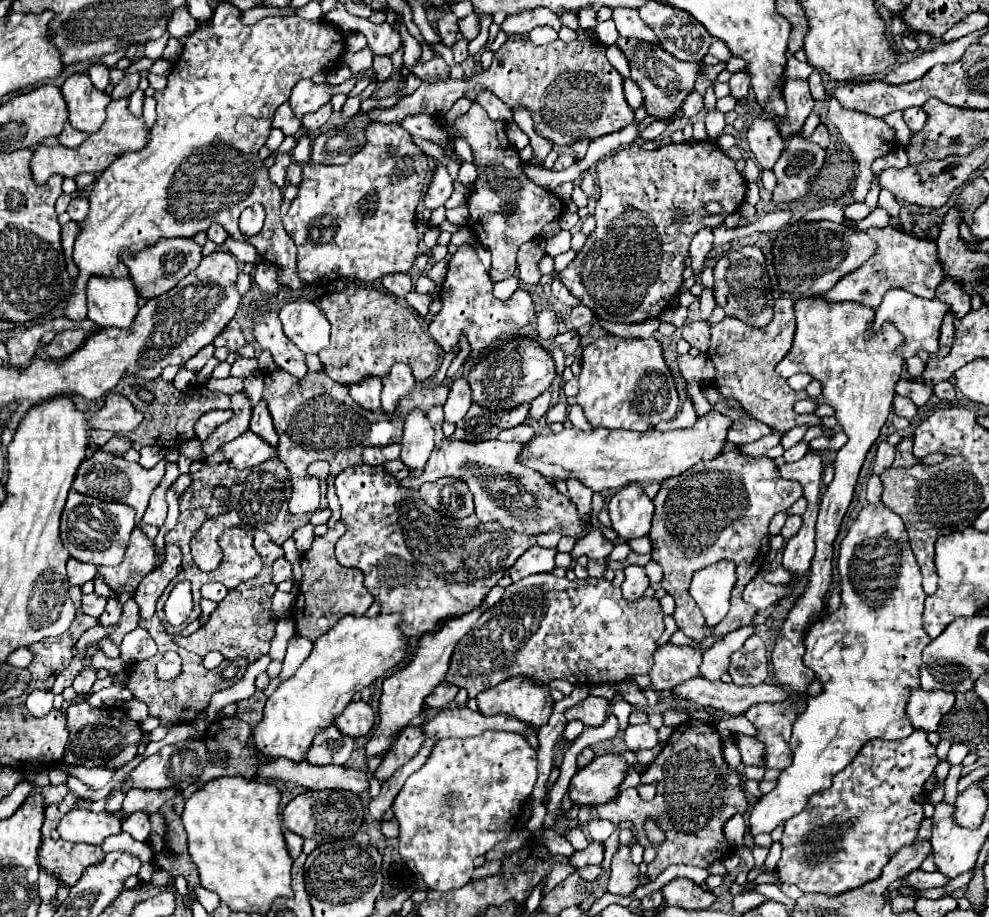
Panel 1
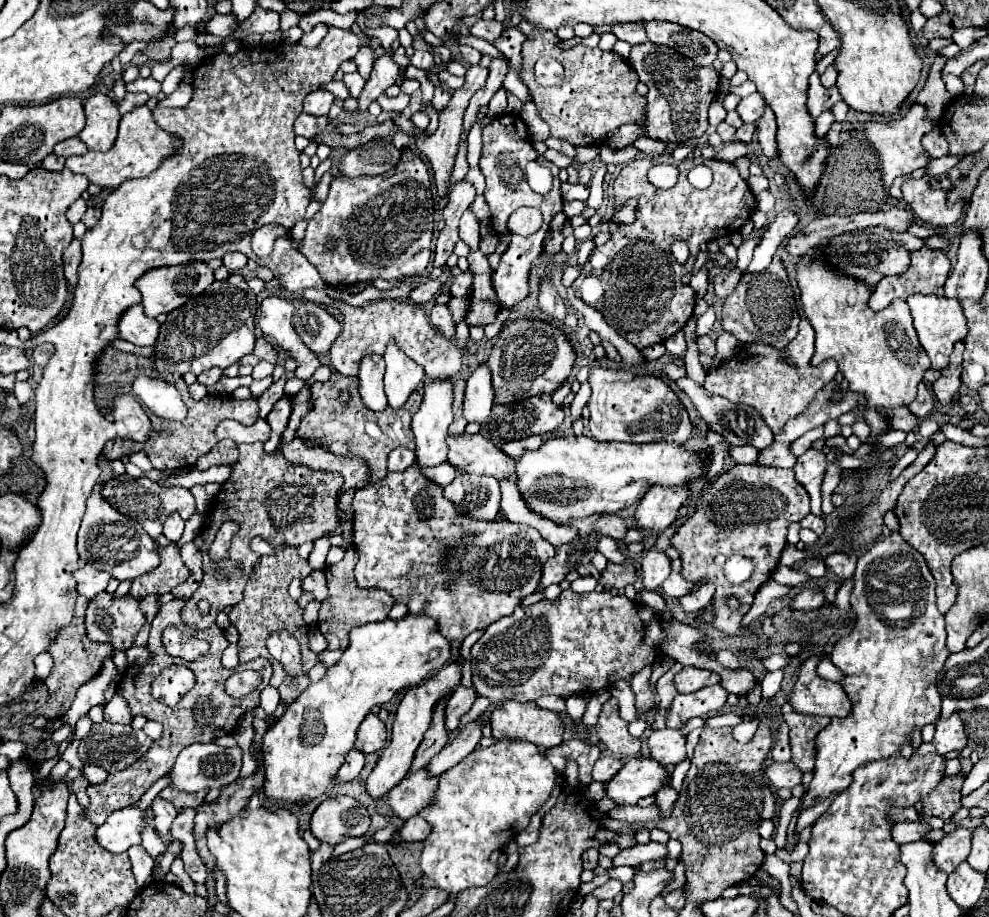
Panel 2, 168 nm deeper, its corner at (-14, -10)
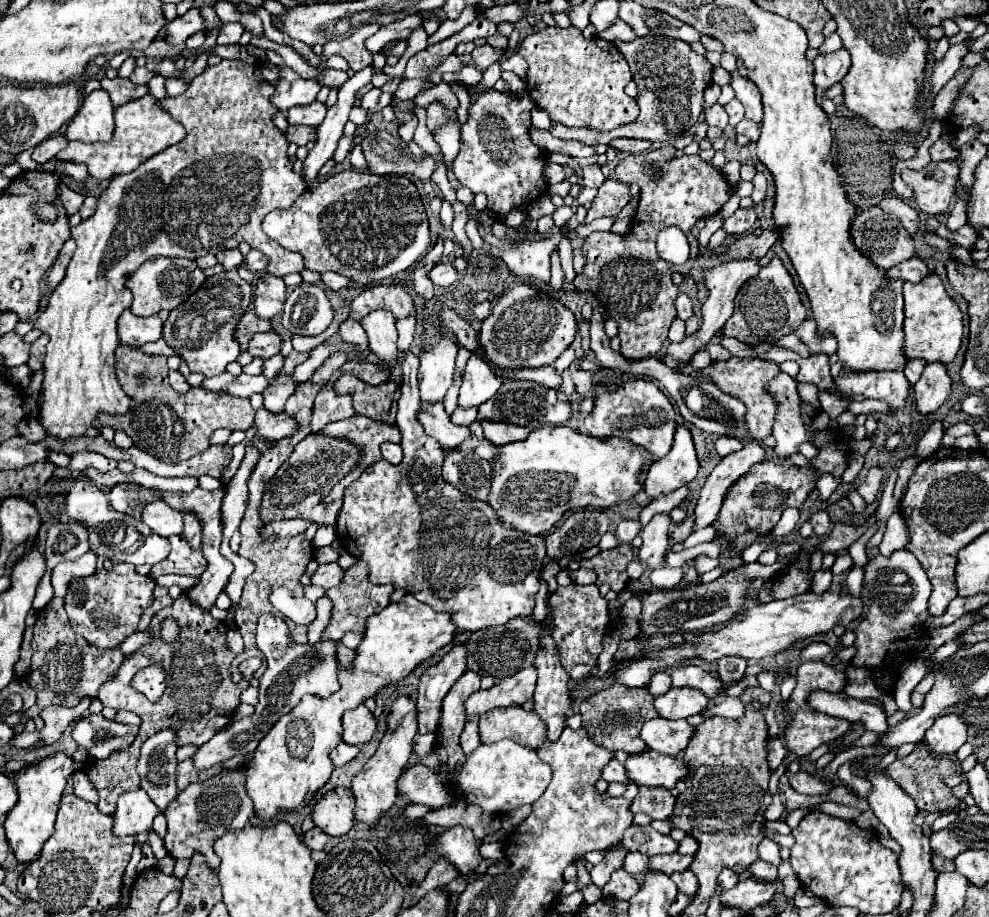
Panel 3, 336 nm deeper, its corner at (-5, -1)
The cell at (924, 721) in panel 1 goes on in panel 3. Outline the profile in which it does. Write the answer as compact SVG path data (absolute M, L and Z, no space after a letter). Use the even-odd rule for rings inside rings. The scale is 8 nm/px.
M942 715L926 731L924 739L934 755L954 755L966 743L966 725L958 715Z

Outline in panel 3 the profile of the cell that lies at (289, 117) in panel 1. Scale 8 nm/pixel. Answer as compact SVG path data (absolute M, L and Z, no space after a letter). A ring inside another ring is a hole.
M314 101L306 107L292 107L288 111L288 123L292 123L292 125L316 127L324 121L324 117L326 117L326 105L320 101Z

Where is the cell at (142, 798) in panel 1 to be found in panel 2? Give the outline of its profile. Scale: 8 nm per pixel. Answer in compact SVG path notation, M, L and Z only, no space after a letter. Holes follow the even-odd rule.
M165 788L165 790L161 790L159 796L163 796L165 800L169 800L169 802L175 806L175 810L181 812L181 810L185 810L185 808L197 808L197 806L203 802L205 794L207 794L207 792L187 794L187 792L181 792L181 790L175 790L175 788Z

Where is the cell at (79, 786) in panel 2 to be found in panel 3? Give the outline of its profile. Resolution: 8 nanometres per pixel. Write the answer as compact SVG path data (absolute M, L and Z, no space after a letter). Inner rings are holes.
M84 771L74 773L74 793L80 799L86 799L86 801L92 801L92 803L98 801L98 791L96 791L96 787L92 785L92 781L88 779L88 775Z

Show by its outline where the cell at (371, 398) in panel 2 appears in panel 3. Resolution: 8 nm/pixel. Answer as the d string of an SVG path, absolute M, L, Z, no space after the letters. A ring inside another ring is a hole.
M344 319L340 323L340 337L346 341L346 343L352 343L360 355L364 357L368 353L368 341L366 341L366 333L362 329L362 325L354 319Z

